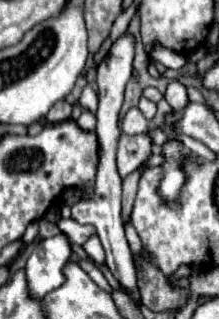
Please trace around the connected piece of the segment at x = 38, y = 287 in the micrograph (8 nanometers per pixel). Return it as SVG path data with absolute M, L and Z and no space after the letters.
M65 234L39 242L39 246L33 250L25 266L29 298L39 300L47 292L59 288L65 282L63 266L67 264L69 256L71 246Z

